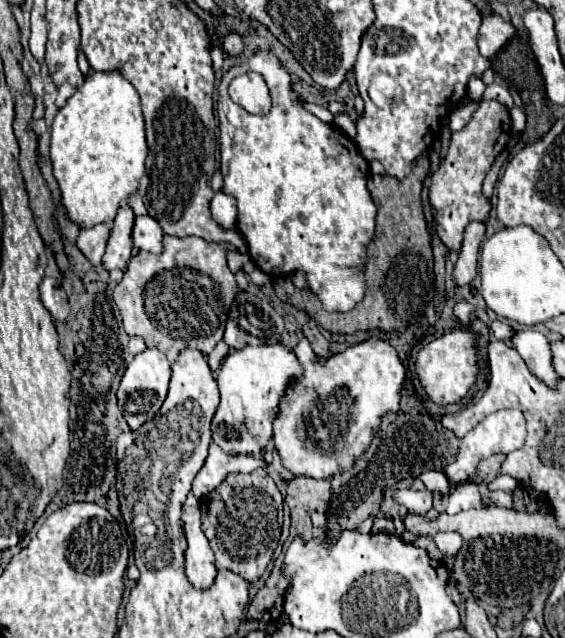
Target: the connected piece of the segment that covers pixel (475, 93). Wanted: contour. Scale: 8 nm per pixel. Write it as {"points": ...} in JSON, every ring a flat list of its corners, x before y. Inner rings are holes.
{"points":[[472,76,470,82,468,82,468,96,472,100,480,100,482,94,484,94,484,90,486,90,486,84,478,76]]}

